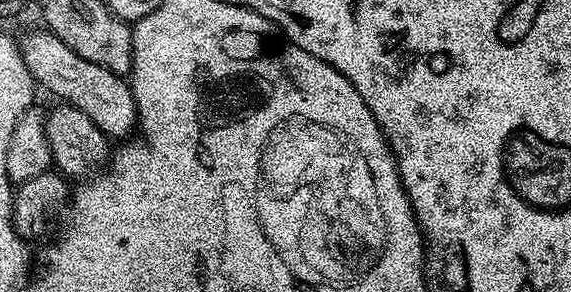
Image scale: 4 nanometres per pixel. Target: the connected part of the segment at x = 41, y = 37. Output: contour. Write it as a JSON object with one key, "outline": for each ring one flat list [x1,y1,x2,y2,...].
{"outline":[[47,30,28,32,19,37,18,43,22,58,39,87,41,84,46,91,53,92,57,101,82,110,82,114,86,114,86,118,90,118,90,122,94,122,94,126,101,128,113,141,120,142,133,135,131,132,138,124,136,103,129,81,123,75,106,70,104,66,94,66,94,62,86,62,86,58,66,46,62,38]]}

